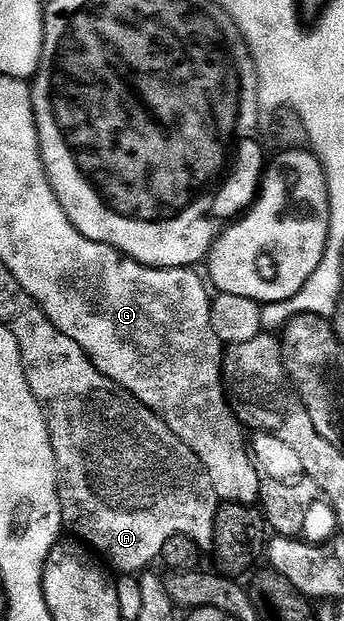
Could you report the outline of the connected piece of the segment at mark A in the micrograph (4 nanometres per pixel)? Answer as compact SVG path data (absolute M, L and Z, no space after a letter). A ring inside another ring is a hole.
M32 317L32 325L16 325L16 333L20 333L20 341L24 341L22 367L26 375L26 383L30 383L30 391L34 395L34 399L44 409L44 422L48 428L50 443L54 447L56 490L60 496L64 529L67 532L72 532L69 534L73 538L83 542L89 550L99 554L109 566L112 564L117 569L117 574L120 575L136 575L141 571L147 570L151 566L148 564L152 560L155 562L159 558L166 539L170 539L174 535L186 535L192 542L200 546L201 550L211 550L216 511L220 508L222 502L216 496L214 487L208 478L207 471L200 466L200 460L190 451L190 447L186 447L186 443L182 443L172 434L170 427L166 427L163 419L151 413L135 397L130 396L129 393L125 393L124 389L118 383L106 379L106 375L99 373L92 365L92 362L88 360L87 355L82 351L82 347L78 347L78 343L66 339L66 335L62 335L62 331L58 331L48 321L40 321L40 317Z

